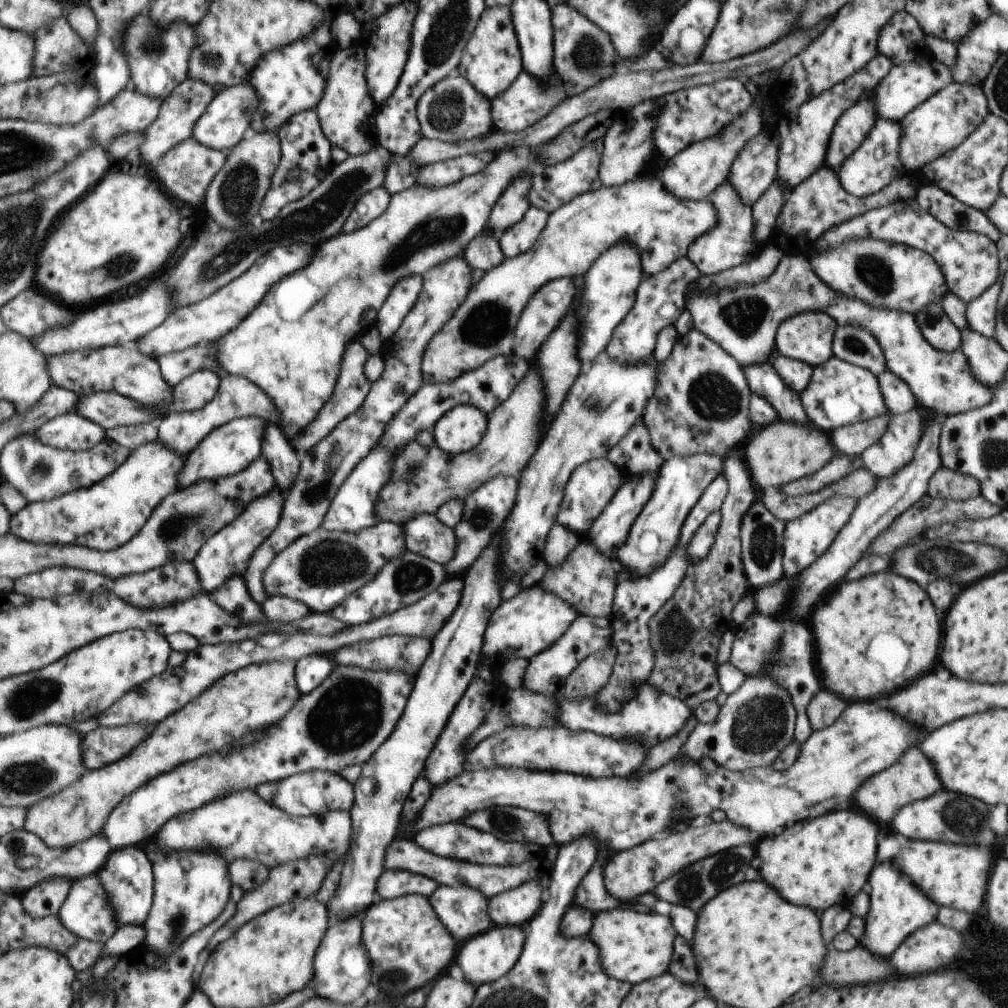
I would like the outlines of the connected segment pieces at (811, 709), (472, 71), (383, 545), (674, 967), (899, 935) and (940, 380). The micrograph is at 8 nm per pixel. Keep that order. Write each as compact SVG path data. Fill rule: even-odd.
M821 688L807 706L808 718L813 730L818 731L830 726L842 714L844 708L846 702L842 698L838 698L836 693L829 689Z
M508 6L485 8L470 42L462 52L462 60L456 73L464 76L484 98L488 98L492 103L496 96L500 96L516 80L522 69L520 46L510 8Z
M379 522L357 533L329 531L320 526L297 538L270 562L264 576L267 596L291 598L315 613L330 613L349 594L370 584L384 564L406 551L403 524Z
M680 935L673 942L673 956L667 971L670 976L680 980L680 982L684 982L684 984L696 984L699 982L692 947Z
M892 859L878 864L871 870L867 889L870 895L870 910L864 918L866 928L859 941L862 948L868 948L872 954L889 960L896 949L910 934L936 921L939 906L934 904L918 886L914 886L896 866Z
M784 254L772 276L760 284L718 292L694 288L692 294L688 292L688 296L685 296L684 306L691 312L693 327L719 344L743 368L772 362L777 354L776 333L786 318L802 312L826 312L837 325L860 327L876 338L885 356L887 369L906 382L919 406L936 408L936 412L940 410L942 416L947 417L948 414L956 416L982 408L992 400L991 390L978 384L968 358L960 349L954 352L935 349L924 338L915 316L910 313L868 306L858 298L834 292L818 278L816 272L812 272L807 255Z

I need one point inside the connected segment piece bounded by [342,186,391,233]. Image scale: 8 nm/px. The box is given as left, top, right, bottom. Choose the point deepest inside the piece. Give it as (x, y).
(369, 206)

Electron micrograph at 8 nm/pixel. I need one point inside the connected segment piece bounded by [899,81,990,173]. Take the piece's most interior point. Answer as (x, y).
(942, 123)

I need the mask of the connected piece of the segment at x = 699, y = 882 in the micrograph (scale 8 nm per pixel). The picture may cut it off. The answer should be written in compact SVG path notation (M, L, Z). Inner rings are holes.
M751 844L729 848L714 856L704 858L704 860L694 862L694 864L690 864L686 868L682 868L674 876L670 876L664 882L660 882L652 890L651 894L654 894L658 900L664 900L664 902L670 902L673 905L682 904L682 906L688 906L697 916L700 916L702 907L708 900L712 900L714 896L718 896L726 888L740 884L746 878L746 871L750 868L750 862L752 862L752 858L755 855L756 848L752 847Z

